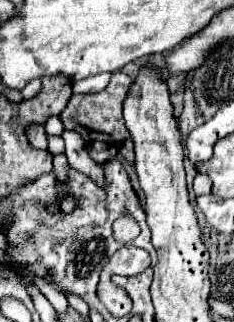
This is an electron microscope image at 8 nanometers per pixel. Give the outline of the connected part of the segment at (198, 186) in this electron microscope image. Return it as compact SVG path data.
M197 173L195 181L193 181L193 191L195 191L197 197L205 195L207 191L211 191L211 179L205 173Z

